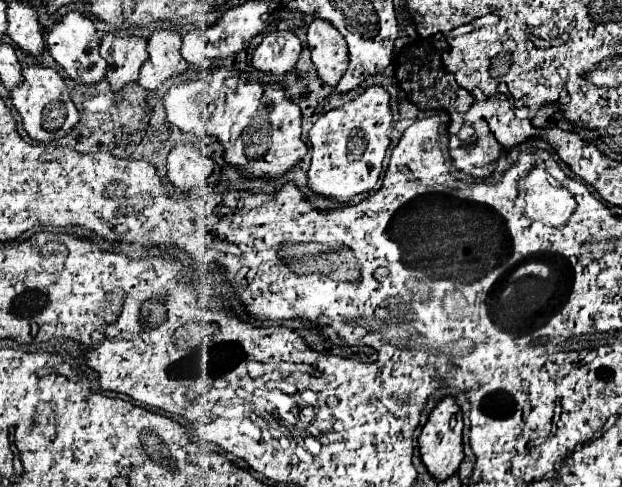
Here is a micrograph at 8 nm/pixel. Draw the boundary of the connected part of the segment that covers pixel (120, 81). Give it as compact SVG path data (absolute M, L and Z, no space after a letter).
M107 31L101 39L101 57L107 61L107 79L113 91L137 81L139 67L147 59L147 39L123 31Z

